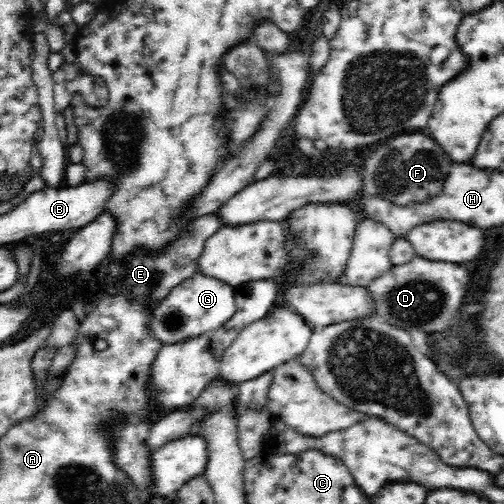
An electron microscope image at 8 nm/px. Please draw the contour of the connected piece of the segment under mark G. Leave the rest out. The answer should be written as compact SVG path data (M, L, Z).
M197 272L192 278L172 288L170 294L167 294L166 298L163 298L159 305L151 310L152 316L147 322L147 328L152 338L162 345L176 344L188 338L202 336L204 333L220 328L233 317L234 295L234 286Z

